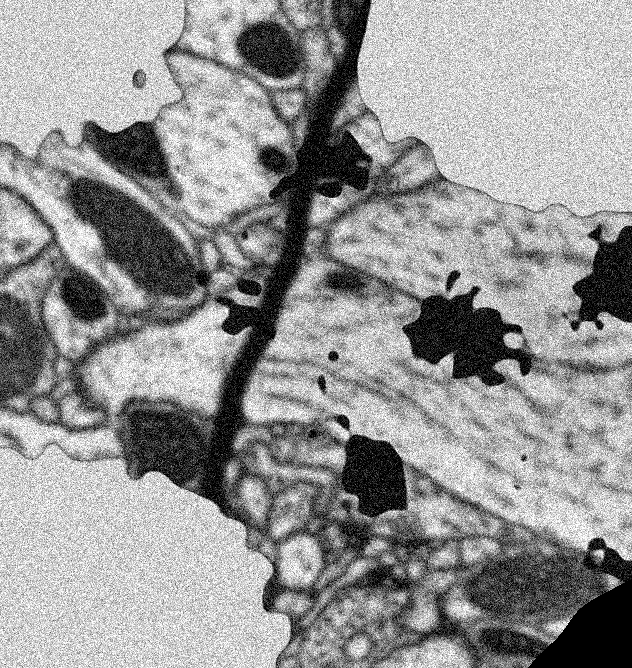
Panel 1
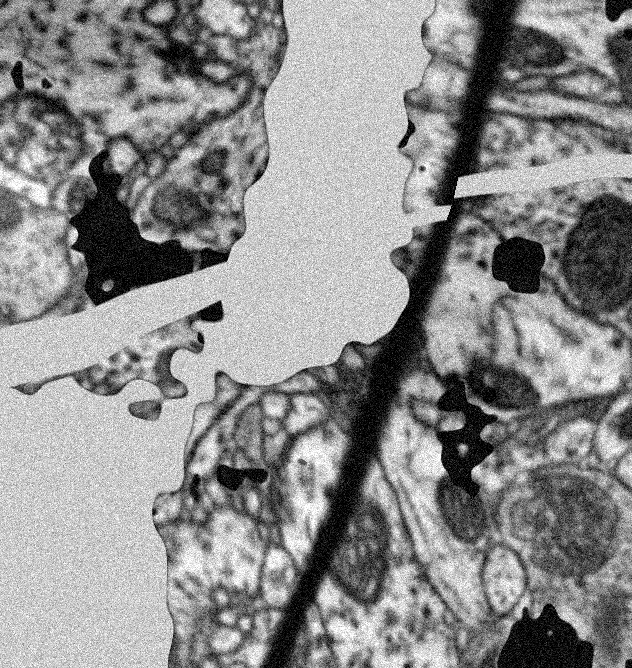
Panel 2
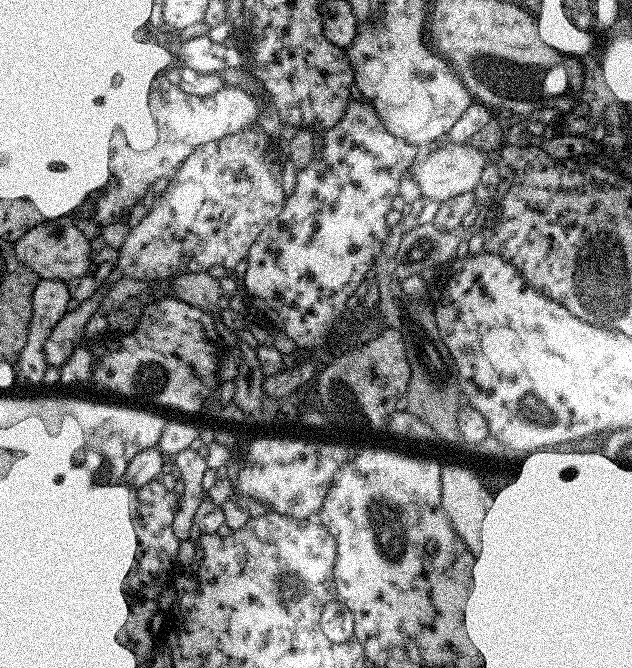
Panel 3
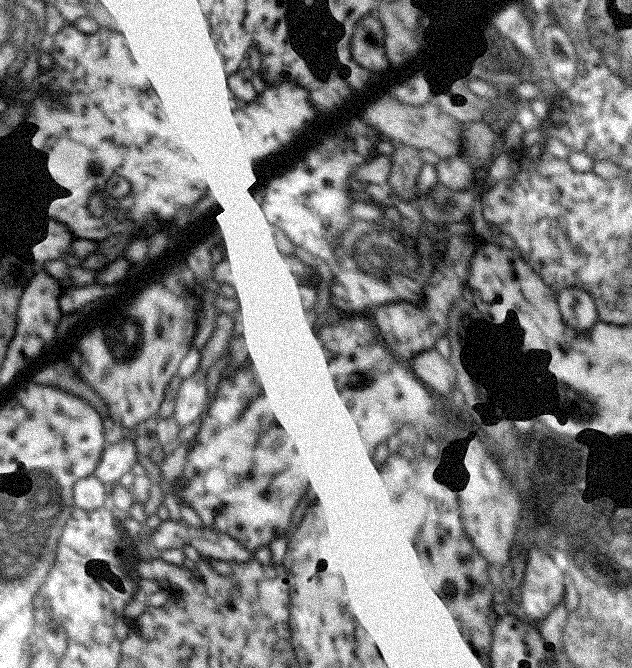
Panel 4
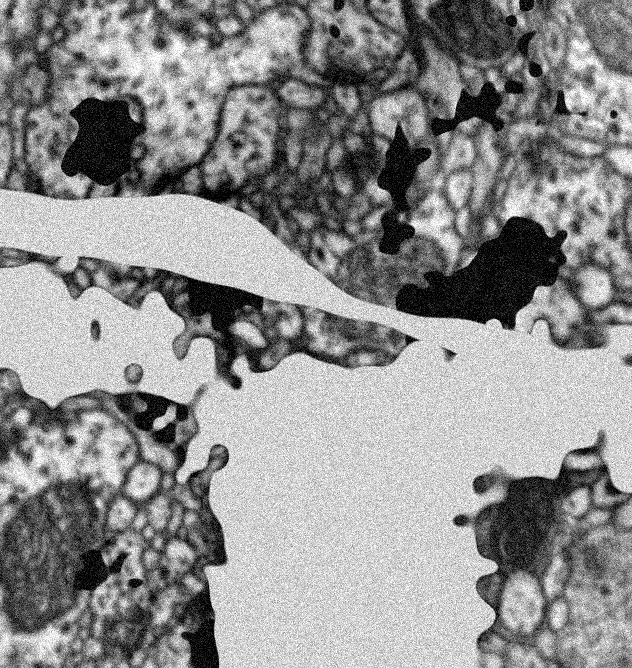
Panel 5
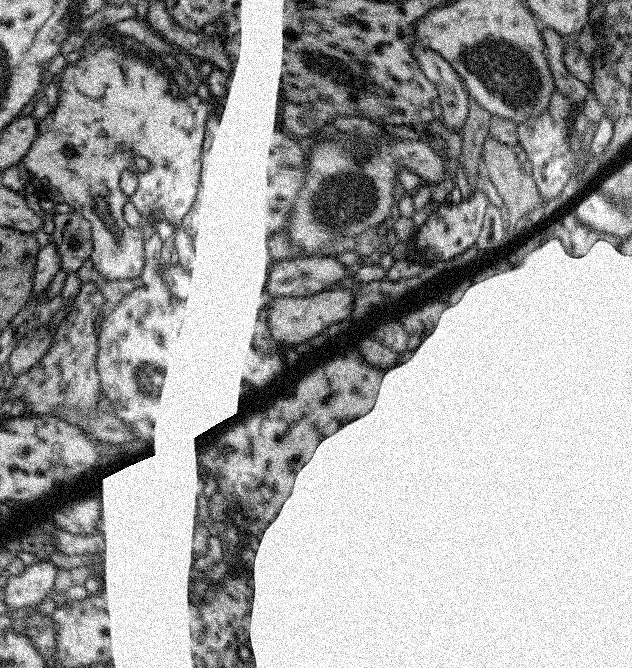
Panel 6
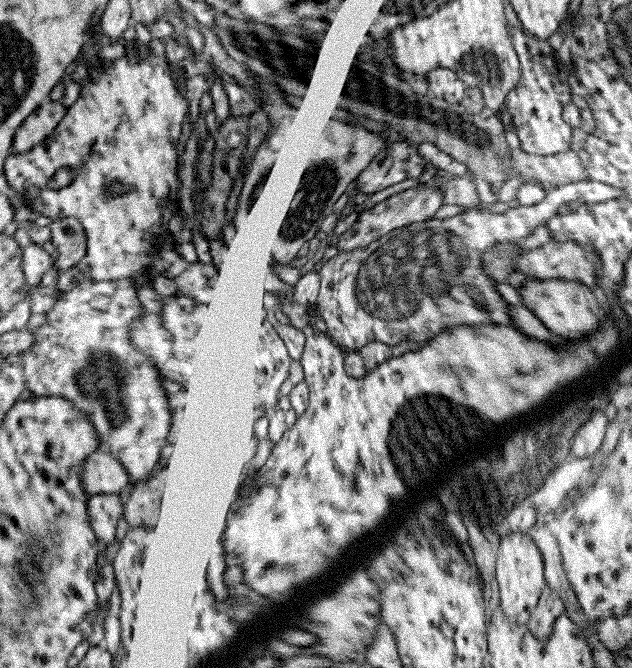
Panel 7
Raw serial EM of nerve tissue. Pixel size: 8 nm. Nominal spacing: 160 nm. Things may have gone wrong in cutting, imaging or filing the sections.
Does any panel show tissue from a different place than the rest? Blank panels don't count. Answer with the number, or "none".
1

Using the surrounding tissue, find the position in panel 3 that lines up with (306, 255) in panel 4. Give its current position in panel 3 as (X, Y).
(279, 316)

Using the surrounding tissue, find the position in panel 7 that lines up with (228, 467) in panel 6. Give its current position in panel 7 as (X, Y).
(262, 515)

